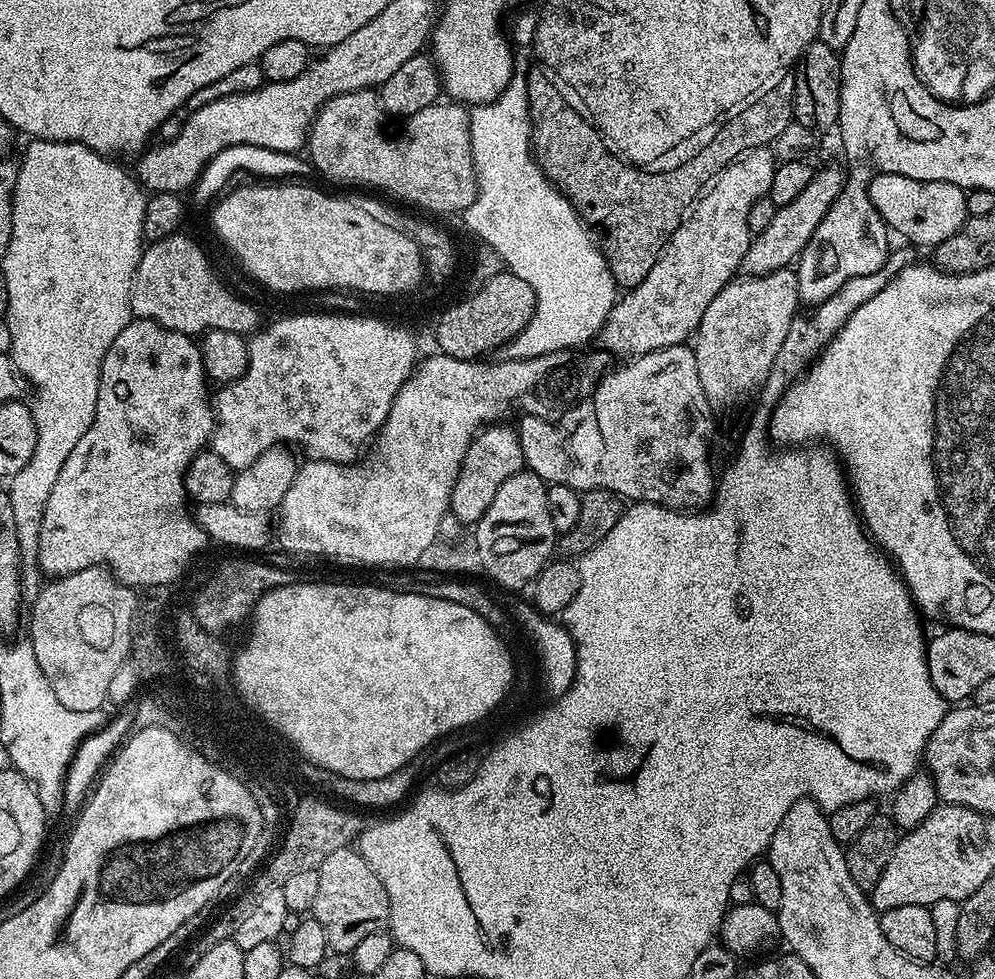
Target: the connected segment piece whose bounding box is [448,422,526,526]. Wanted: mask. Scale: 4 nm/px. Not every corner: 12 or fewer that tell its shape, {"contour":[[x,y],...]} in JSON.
{"contour":[[481,428],[448,511],[475,526],[506,478],[525,471],[519,431]]}

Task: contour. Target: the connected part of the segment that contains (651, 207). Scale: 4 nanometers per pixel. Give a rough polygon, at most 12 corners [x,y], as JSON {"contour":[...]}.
{"contour":[[543,67],[526,72],[534,159],[598,233],[624,290],[704,185],[794,120],[791,71],[727,115],[697,160],[609,159]]}

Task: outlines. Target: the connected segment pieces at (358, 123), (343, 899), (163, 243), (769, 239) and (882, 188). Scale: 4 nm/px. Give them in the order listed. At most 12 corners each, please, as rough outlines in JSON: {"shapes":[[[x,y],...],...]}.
{"shapes":[[[338,94],[308,129],[313,169],[432,212],[478,191],[469,109],[403,117]],[[352,846],[320,864],[311,915],[350,954],[387,925],[386,886]],[[184,235],[151,241],[133,317],[190,337],[257,331],[259,310]],[[817,167],[740,263],[750,276],[796,262],[845,181]],[[882,174],[874,209],[912,246],[935,246],[969,218],[948,180]]]}

